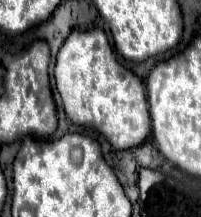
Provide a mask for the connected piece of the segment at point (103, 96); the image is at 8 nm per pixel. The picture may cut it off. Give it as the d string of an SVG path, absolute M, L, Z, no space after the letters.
M102 28L70 32L58 52L54 78L66 116L76 124L98 130L114 150L140 146L150 136L146 88L140 78L120 66Z

